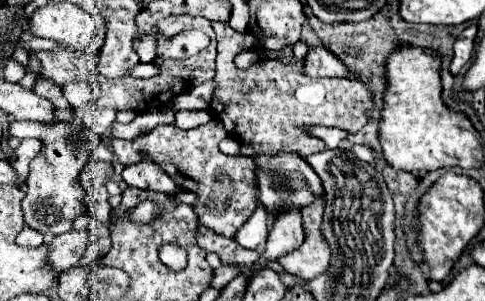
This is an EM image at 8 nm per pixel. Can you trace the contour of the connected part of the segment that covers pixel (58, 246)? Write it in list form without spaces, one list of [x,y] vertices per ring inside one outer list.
[[[88,229],[68,231],[68,233],[62,233],[62,235],[54,237],[52,243],[50,243],[50,247],[52,247],[50,249],[52,269],[60,269],[60,271],[72,269],[80,261],[80,257],[86,253],[88,237],[90,237]]]

